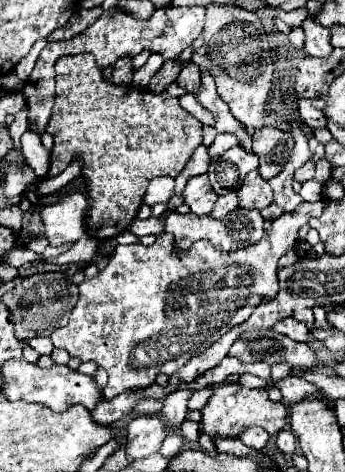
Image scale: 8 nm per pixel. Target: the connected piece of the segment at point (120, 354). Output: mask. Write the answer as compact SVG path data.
M303 201L293 213L283 213L273 221L273 227L265 231L263 239L247 249L221 253L211 247L209 241L197 241L191 249L179 257L171 255L171 235L161 233L153 245L133 243L117 245L109 255L109 263L95 277L79 283L79 299L71 311L71 319L65 327L53 331L51 339L55 347L63 347L71 357L93 359L109 375L105 391L137 391L155 383L159 373L175 375L195 355L203 353L207 345L213 345L233 325L247 321L255 305L263 297L273 297L279 291L277 285L277 261L295 243L297 231L311 219L321 217L325 201Z

